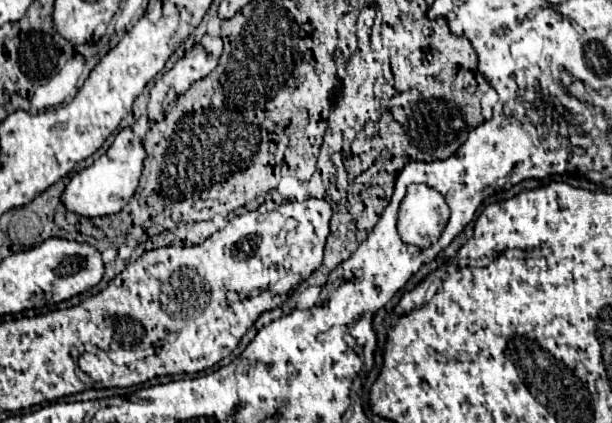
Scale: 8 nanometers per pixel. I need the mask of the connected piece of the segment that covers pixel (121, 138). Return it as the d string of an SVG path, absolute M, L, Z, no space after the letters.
M129 128L121 130L115 142L111 144L111 148L101 158L97 158L89 168L77 172L69 180L69 184L63 190L63 206L87 218L117 214L133 198L133 192L139 184L139 176L143 170L143 160L145 160L145 150L141 140L135 138Z

